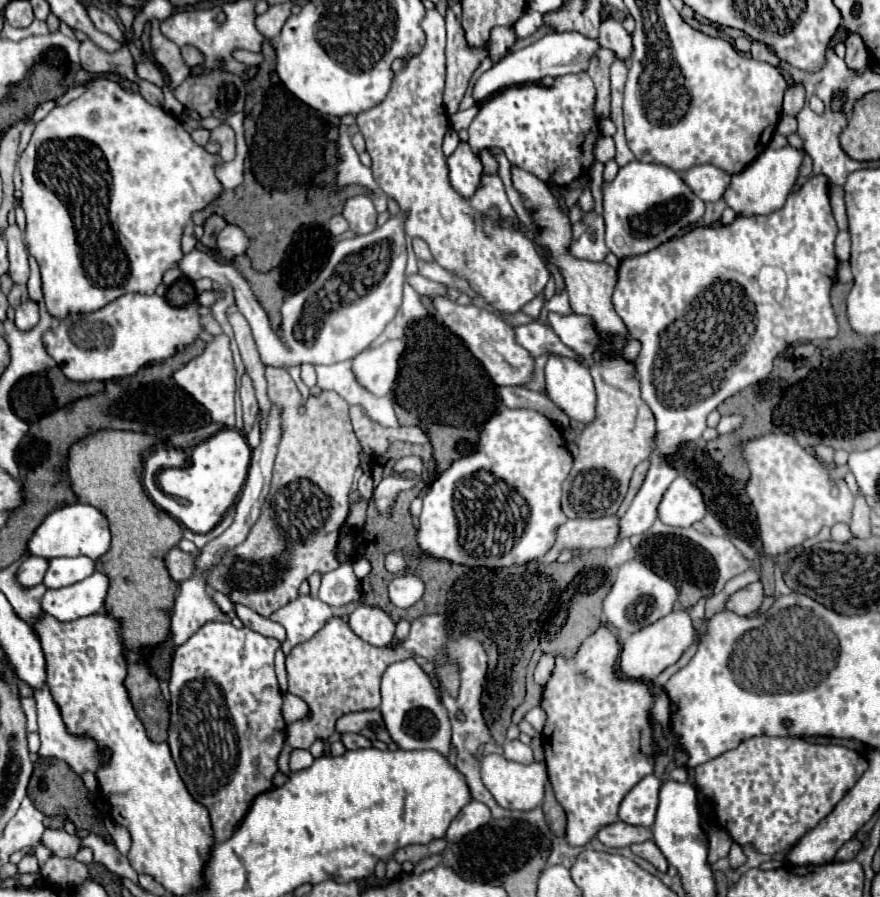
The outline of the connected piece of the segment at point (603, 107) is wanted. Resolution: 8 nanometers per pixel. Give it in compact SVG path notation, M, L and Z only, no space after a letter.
M600 48L590 60L587 73L596 88L596 102L594 102L594 116L596 120L608 118L610 114L610 64L616 60L614 52Z

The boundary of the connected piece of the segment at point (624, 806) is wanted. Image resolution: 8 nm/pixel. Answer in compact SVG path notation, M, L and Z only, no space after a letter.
M654 774L642 778L622 800L620 804L620 820L632 826L652 826L656 808L658 808L658 792L662 780Z

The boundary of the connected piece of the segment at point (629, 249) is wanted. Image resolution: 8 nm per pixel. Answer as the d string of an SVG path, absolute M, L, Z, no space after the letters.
M630 162L622 166L612 182L602 184L602 216L606 224L606 246L620 260L654 250L682 230L698 224L704 202L682 182L682 178L660 164Z

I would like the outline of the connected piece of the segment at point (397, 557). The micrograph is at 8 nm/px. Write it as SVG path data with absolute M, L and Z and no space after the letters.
M400 552L388 554L388 556L386 556L386 568L388 568L392 574L402 574L404 568L406 568L406 558L404 558Z

